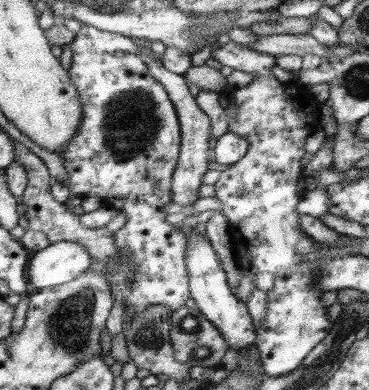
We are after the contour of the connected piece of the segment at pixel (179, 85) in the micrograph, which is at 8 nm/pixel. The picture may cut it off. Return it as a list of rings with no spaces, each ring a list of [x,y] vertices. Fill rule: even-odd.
[[[139,47],[139,49],[152,75],[164,85],[167,92],[170,94],[171,101],[178,110],[180,130],[183,131],[183,149],[181,149],[179,167],[175,169],[172,181],[173,201],[181,206],[193,205],[193,202],[199,198],[199,189],[203,184],[201,179],[209,170],[208,163],[211,160],[211,148],[214,138],[211,133],[212,125],[210,125],[210,118],[208,118],[208,115],[196,104],[196,98],[194,98],[190,90],[188,90],[188,84],[186,84],[186,78],[183,75],[166,69],[162,65],[161,60],[154,59],[151,54],[149,54],[148,50],[141,47]]]

